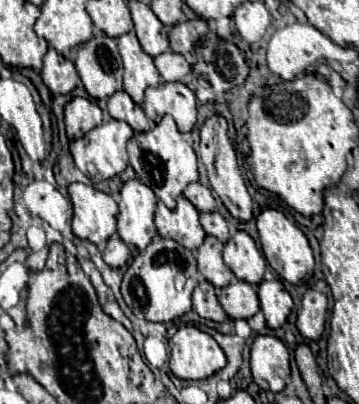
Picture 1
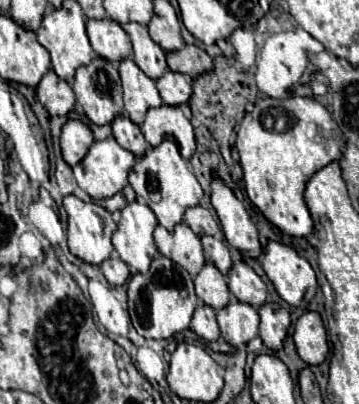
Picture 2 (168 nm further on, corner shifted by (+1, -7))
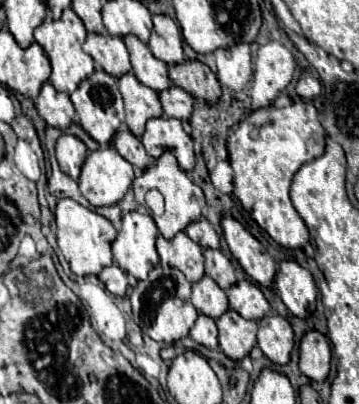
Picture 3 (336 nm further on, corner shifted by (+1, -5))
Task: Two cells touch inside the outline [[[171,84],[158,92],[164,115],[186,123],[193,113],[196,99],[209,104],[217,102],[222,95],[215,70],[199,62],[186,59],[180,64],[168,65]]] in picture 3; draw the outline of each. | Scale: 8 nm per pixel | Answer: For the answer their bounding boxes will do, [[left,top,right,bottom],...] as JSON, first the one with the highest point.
[[168,59,223,104],[158,83,196,123]]

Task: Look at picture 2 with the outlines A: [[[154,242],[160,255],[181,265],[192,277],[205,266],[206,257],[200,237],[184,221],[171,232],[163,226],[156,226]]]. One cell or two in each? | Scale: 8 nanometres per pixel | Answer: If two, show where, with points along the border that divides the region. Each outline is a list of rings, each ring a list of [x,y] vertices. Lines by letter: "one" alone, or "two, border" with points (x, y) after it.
A: one

